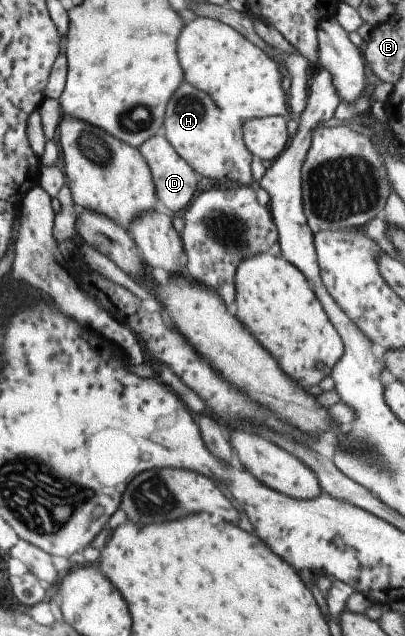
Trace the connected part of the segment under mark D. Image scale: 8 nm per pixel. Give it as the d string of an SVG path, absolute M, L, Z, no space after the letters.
M161 134L146 139L138 150L149 168L157 201L175 215L179 215L197 193L195 183L199 176L175 153L172 145Z

